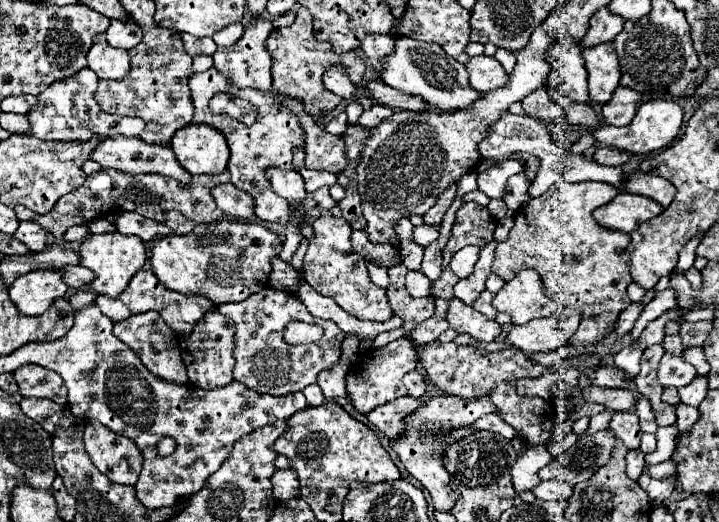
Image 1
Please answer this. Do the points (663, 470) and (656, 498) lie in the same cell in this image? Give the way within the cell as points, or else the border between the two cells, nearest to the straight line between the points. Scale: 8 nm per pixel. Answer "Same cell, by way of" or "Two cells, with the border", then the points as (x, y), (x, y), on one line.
Two cells, with the border (644, 469), (647, 470), (647, 474), (651, 478), (656, 478), (657, 480), (663, 481), (665, 478), (669, 478), (669, 476), (677, 478)

